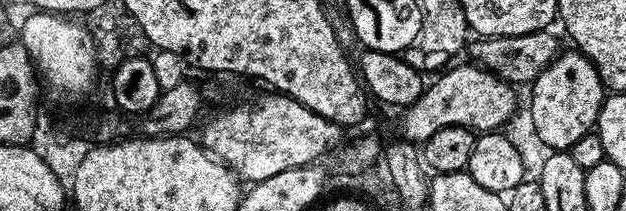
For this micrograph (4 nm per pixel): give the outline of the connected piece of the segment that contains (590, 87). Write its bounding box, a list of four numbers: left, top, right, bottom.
[532,52,604,151]

